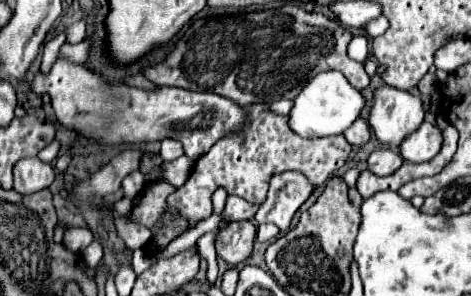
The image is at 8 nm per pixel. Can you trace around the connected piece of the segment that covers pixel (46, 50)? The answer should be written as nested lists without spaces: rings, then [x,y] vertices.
[[[63,33],[51,37],[51,39],[45,43],[45,47],[43,47],[43,57],[41,57],[41,71],[43,71],[43,73],[45,73],[45,71],[47,71],[47,73],[51,71],[55,59],[57,59],[57,55],[59,55],[59,47],[61,47],[63,43],[65,43],[65,35],[63,35]]]

